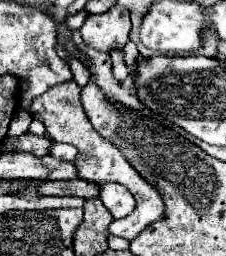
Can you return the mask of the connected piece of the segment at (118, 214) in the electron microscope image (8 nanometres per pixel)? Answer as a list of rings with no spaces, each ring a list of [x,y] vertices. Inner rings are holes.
[[[102,182],[100,186],[100,200],[110,210],[114,218],[124,218],[134,210],[134,196],[118,182]]]

